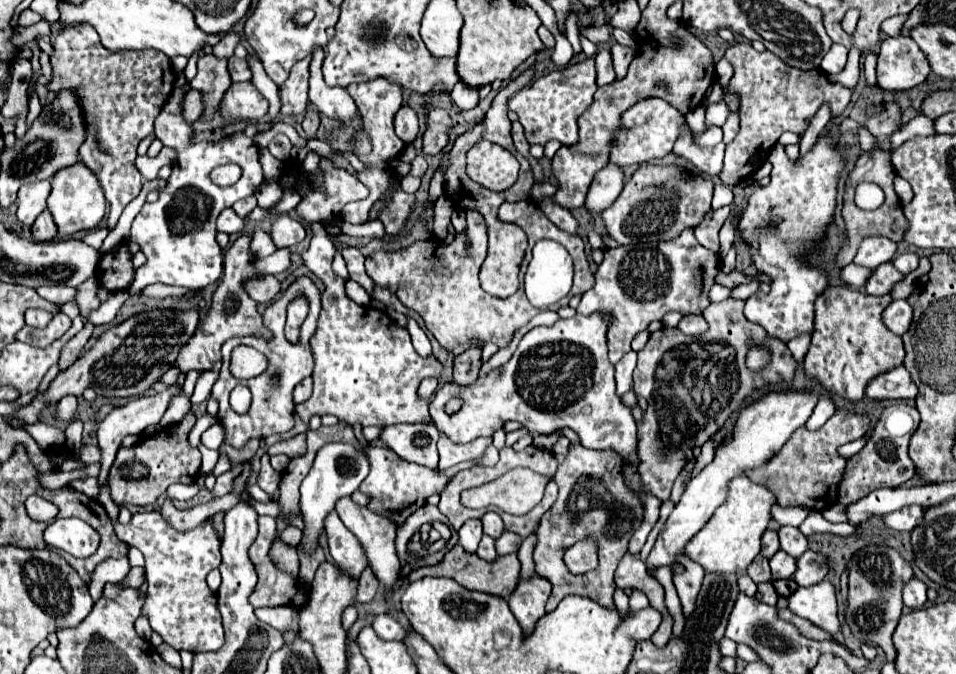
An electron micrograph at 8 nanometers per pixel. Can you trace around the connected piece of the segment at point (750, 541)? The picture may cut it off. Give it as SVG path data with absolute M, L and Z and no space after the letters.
M745 474L735 476L729 482L727 500L713 512L711 520L699 530L687 544L687 556L701 564L707 572L737 572L745 570L761 550L761 536L771 520L771 506L777 504L777 496L765 484L749 480Z

